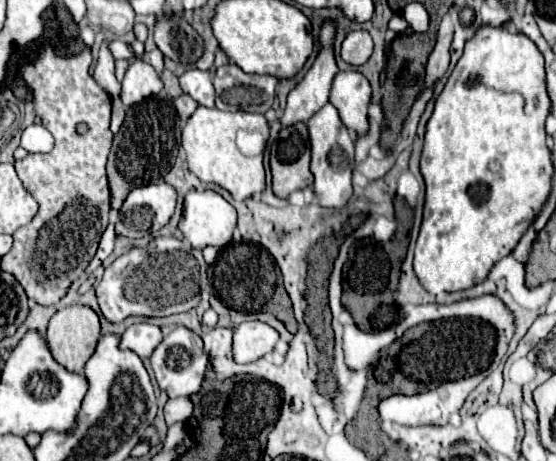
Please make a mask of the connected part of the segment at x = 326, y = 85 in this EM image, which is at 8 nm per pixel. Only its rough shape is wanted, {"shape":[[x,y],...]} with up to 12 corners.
{"shape":[[334,23],[322,31],[322,53],[290,91],[282,125],[308,121],[338,73]]}

